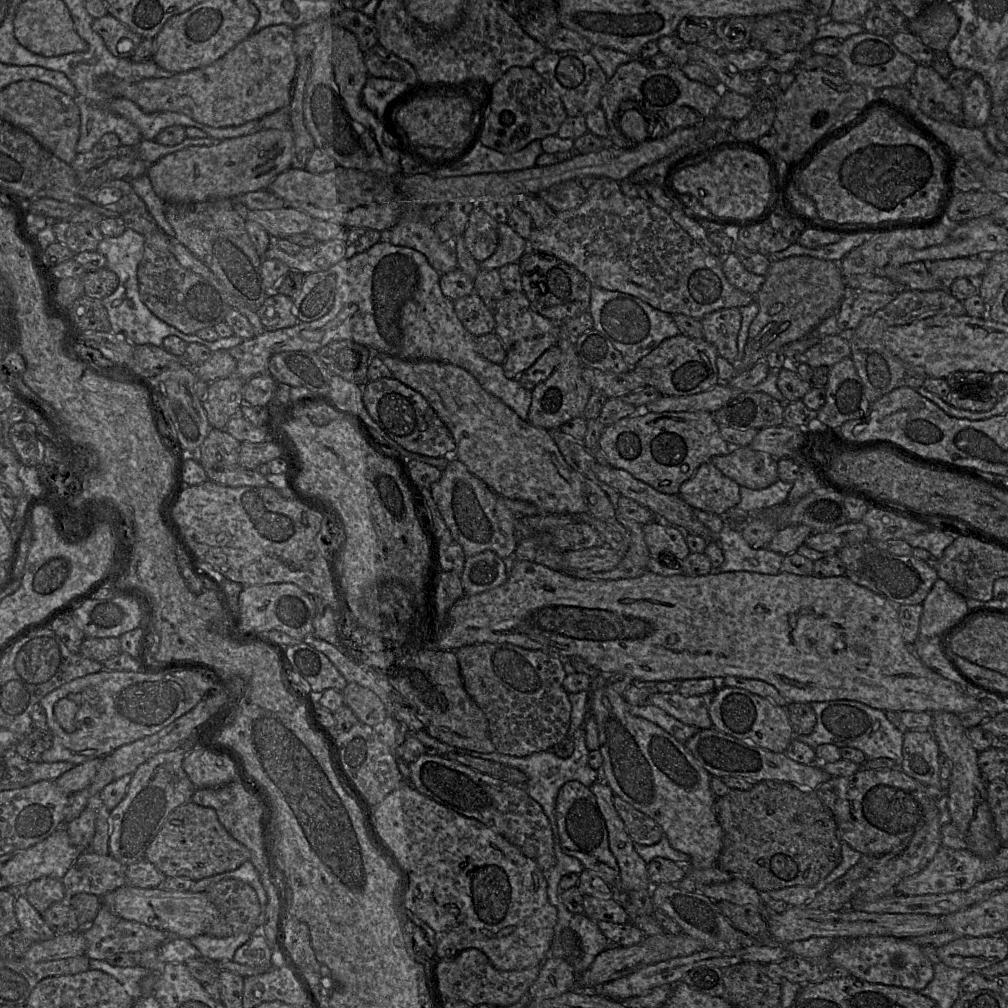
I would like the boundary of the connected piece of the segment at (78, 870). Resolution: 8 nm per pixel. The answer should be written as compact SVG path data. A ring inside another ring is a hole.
M85 850L61 879L66 899L82 892L103 897L127 885L126 867L110 854L99 855Z

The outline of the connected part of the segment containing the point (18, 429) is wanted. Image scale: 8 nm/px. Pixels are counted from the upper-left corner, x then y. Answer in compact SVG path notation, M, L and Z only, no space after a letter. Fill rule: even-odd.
M26 420L12 424L9 429L9 438L23 465L38 467L43 462L44 447L38 440L38 433L34 424Z

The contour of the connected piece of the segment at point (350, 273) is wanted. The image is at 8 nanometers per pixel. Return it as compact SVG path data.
M378 242L368 250L344 259L328 270L334 273L337 281L337 293L330 311L318 320L298 322L292 327L265 331L227 349L236 361L236 369L229 377L248 381L254 376L268 373L269 361L275 354L288 351L317 353L331 342L350 340L369 347L373 352L383 352L403 360L432 360L459 366L471 373L483 389L499 398L520 418L528 421L532 392L524 388L518 379L507 378L502 365L490 362L478 352L477 337L472 335L458 318L454 301L446 297L441 290L439 272L421 252L390 242Z

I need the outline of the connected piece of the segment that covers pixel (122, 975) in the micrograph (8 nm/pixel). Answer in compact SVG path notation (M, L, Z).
M96 959L89 960L89 967L114 977L134 1000L142 996L141 981L149 974L145 968L112 966L106 960Z

